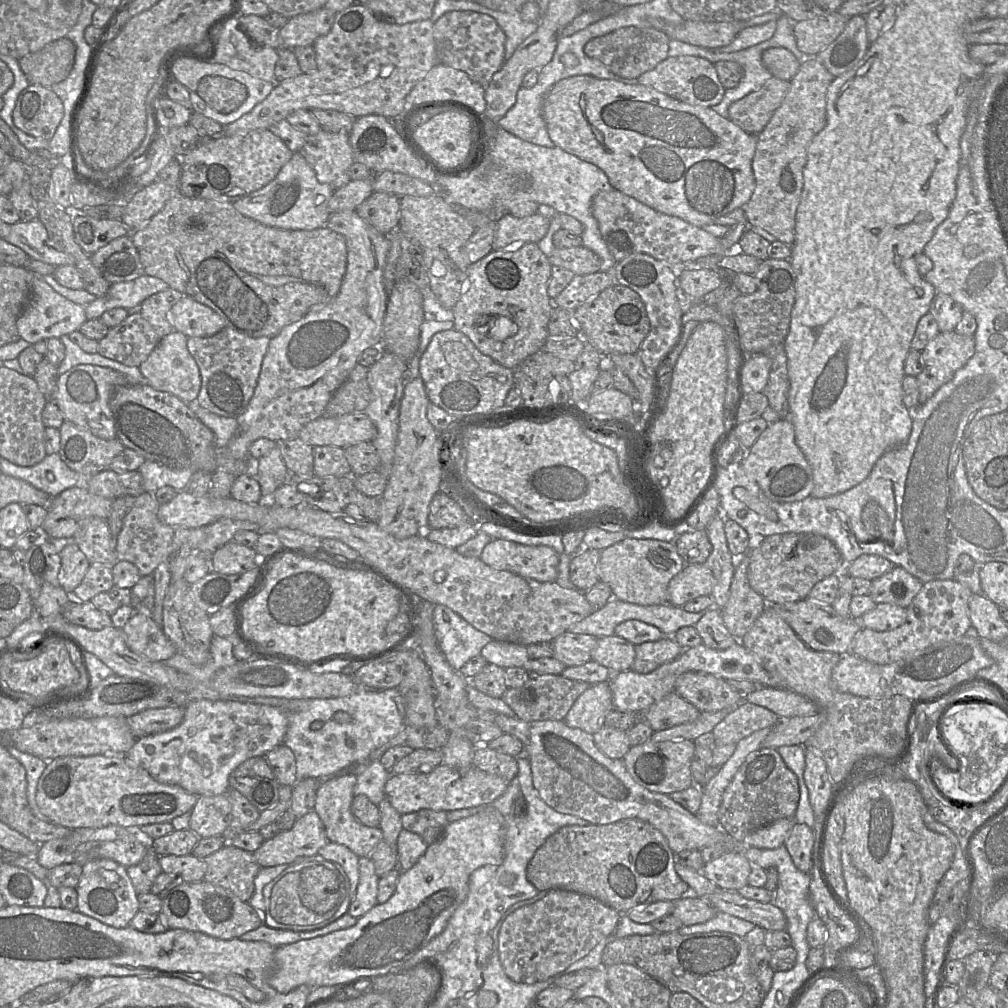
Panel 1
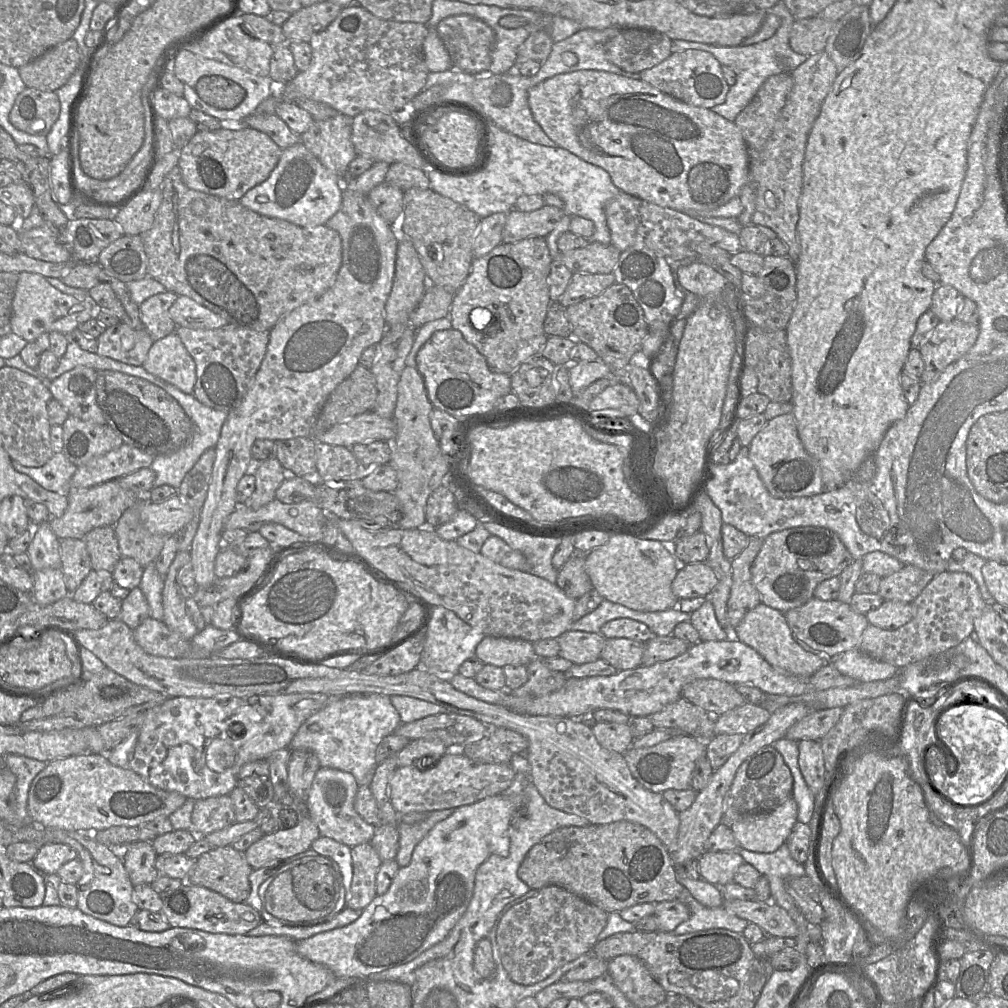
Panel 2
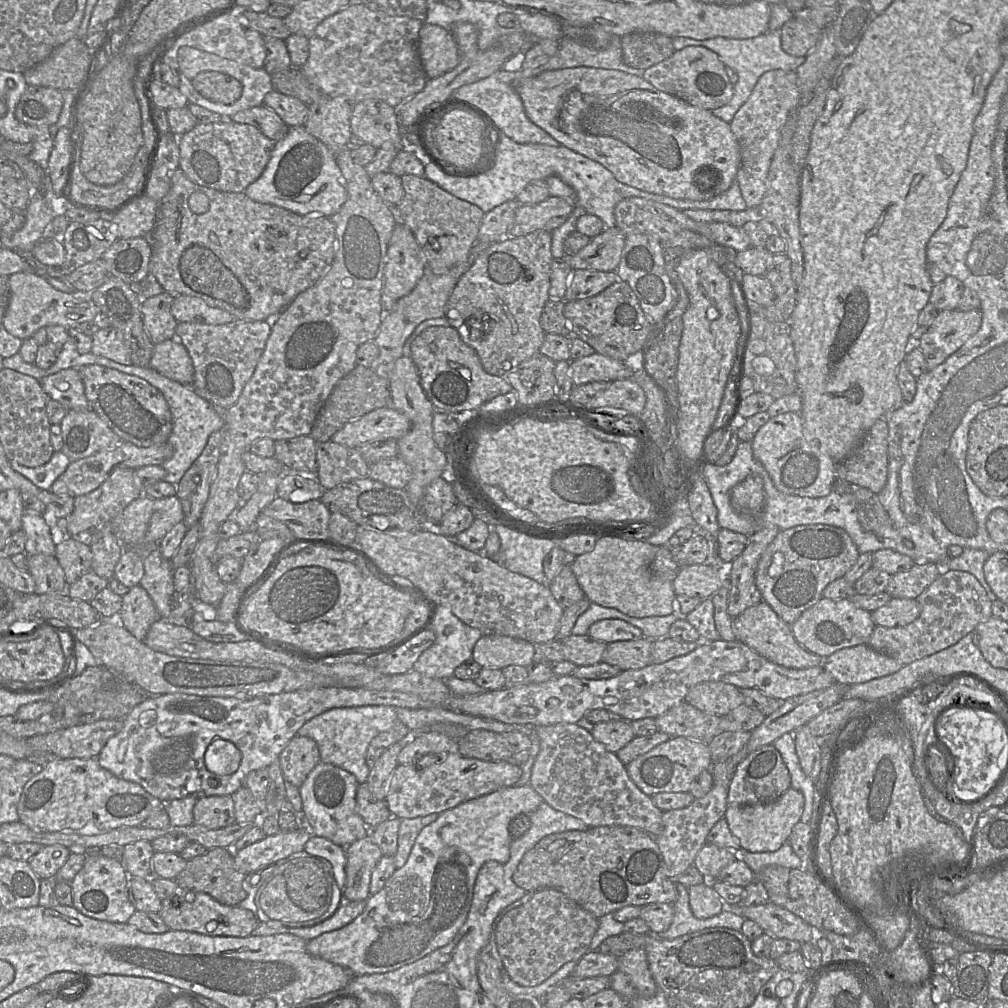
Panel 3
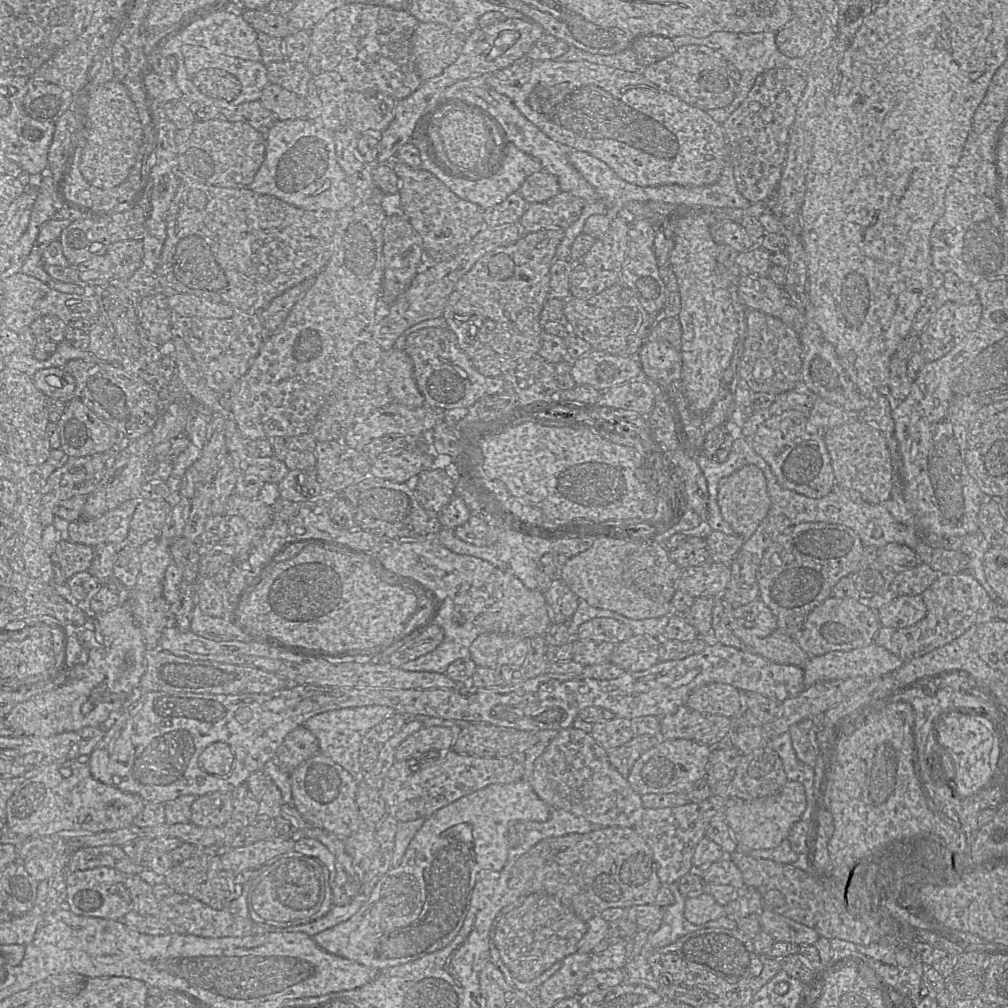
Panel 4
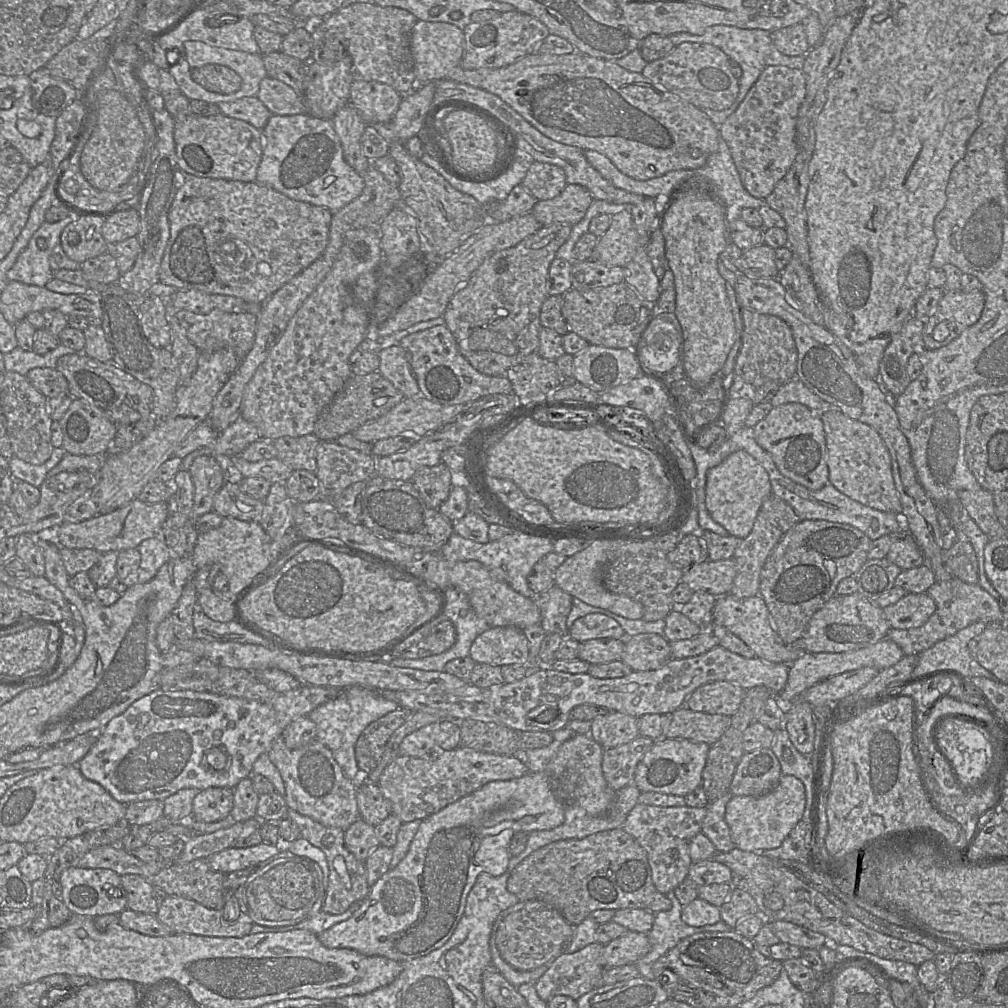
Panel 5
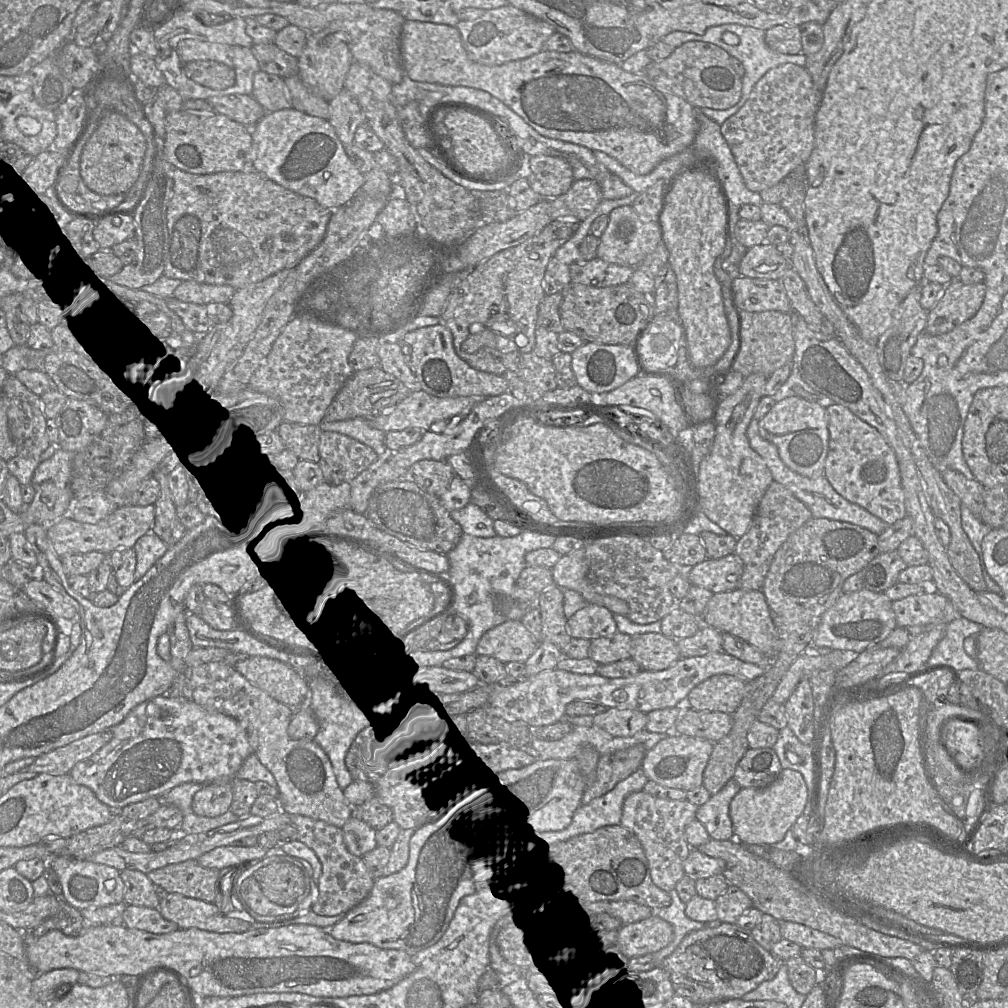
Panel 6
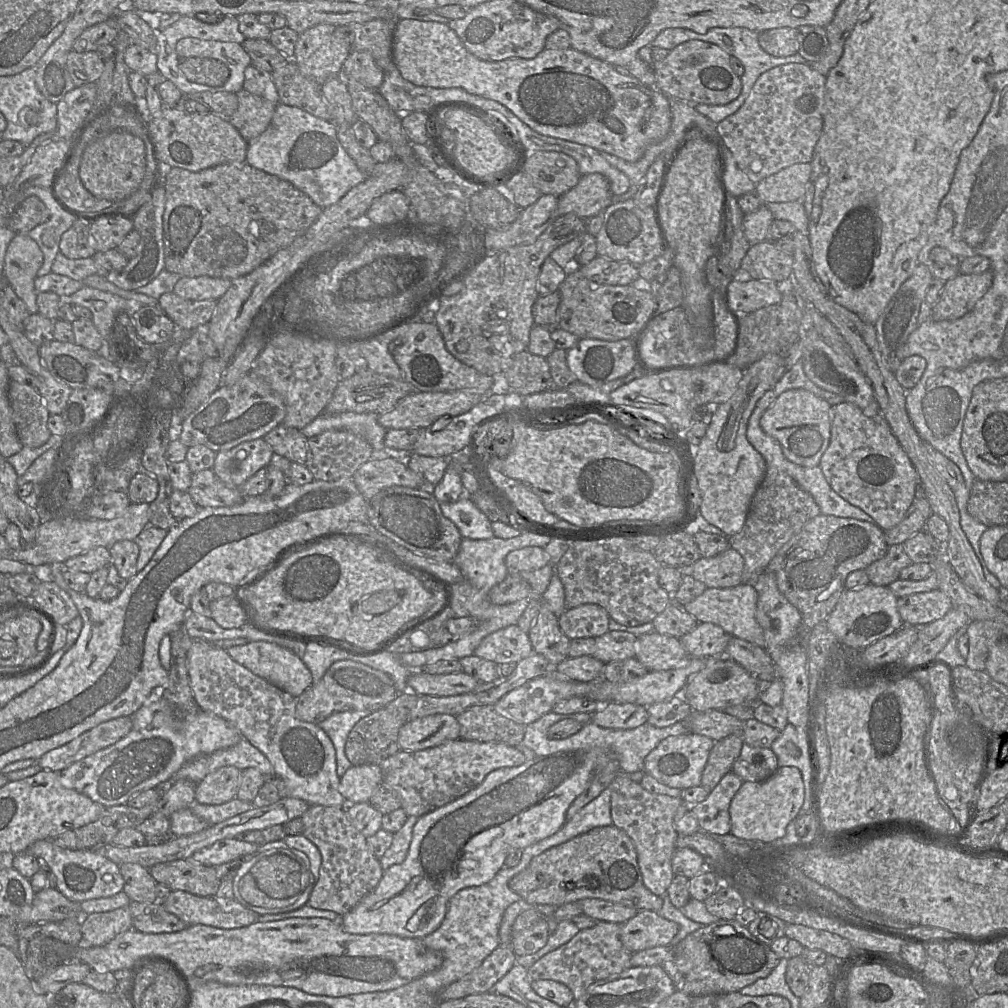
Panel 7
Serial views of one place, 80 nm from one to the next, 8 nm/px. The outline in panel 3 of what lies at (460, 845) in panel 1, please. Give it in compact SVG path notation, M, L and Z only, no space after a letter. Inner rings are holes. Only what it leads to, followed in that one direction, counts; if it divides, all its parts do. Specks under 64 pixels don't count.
M529 784L514 785L463 802L440 813L433 823L419 833L406 864L395 870L382 890L369 896L363 912L346 926L307 941L308 953L340 965L353 975L369 975L396 970L446 946L467 919L474 884L482 865L489 860L501 864L509 860L510 820L520 813L531 814L543 801Z

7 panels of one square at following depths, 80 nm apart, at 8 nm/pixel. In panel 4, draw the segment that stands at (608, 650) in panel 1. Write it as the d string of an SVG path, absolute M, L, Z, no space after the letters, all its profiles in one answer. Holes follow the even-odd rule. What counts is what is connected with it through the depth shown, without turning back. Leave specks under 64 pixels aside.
M632 635L617 644L614 662L627 672L640 672L656 666L662 660L662 641L652 635Z

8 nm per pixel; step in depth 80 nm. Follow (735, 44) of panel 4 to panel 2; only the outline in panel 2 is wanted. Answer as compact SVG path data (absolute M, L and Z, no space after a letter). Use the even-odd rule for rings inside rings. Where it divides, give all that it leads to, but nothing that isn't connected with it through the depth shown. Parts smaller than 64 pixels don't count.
M781 1L777 2L770 12L780 19L780 25L776 32L768 39L751 44L737 46L718 46L700 42L692 42L686 40L673 40L671 44L671 53L684 51L687 49L699 49L711 53L721 64L731 68L736 74L736 82L732 85L726 95L726 99L722 104L713 106L711 110L723 118L734 121L737 115L752 100L763 82L771 75L781 73L783 71L792 71L806 61L807 56L793 52L789 46L789 32L794 22L793 16L790 14L785 5Z

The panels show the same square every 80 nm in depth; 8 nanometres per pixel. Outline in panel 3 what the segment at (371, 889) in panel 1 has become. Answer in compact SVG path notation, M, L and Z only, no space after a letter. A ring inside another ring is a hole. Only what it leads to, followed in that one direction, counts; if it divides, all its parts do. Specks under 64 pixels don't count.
M370 835L350 844L345 849L347 864L344 902L366 901L370 896L372 871L383 856L382 852Z

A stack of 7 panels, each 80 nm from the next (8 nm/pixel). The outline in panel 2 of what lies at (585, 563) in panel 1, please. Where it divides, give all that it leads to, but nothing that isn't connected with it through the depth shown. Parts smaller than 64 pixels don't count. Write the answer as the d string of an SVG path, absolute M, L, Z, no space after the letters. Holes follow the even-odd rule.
M585 555L572 556L558 570L556 585L569 597L579 599L591 589L591 580L585 570Z

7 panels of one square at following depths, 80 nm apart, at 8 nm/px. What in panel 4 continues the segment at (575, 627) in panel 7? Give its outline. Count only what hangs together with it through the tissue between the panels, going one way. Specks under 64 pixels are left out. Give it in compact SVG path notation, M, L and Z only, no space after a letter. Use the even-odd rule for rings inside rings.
M607 617L590 618L584 621L577 631L577 639L616 644L627 640L631 636L631 631L624 624Z

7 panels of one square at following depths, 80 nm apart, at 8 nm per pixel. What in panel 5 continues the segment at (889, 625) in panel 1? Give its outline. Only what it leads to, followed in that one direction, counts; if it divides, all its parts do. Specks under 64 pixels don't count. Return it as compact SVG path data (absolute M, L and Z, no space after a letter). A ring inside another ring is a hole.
M926 592L907 593L895 604L883 609L884 616L894 629L922 626L936 611L936 603Z

